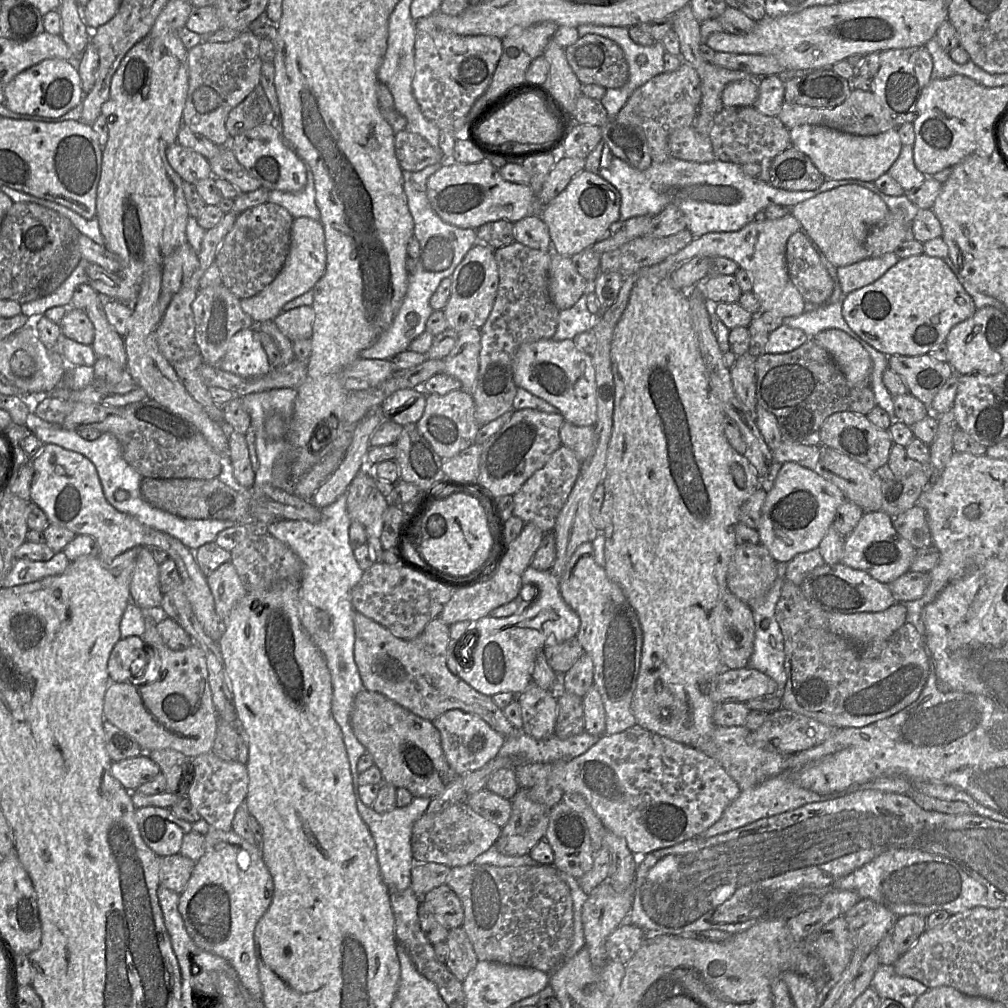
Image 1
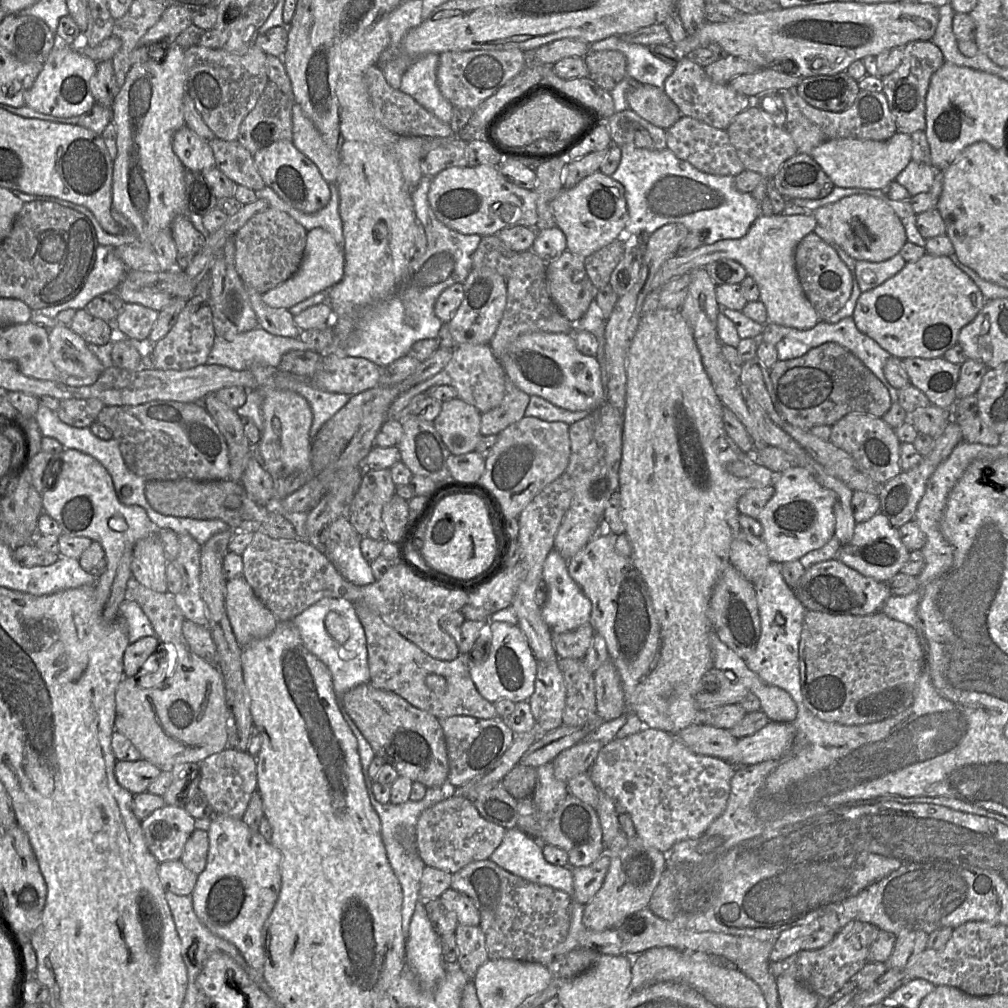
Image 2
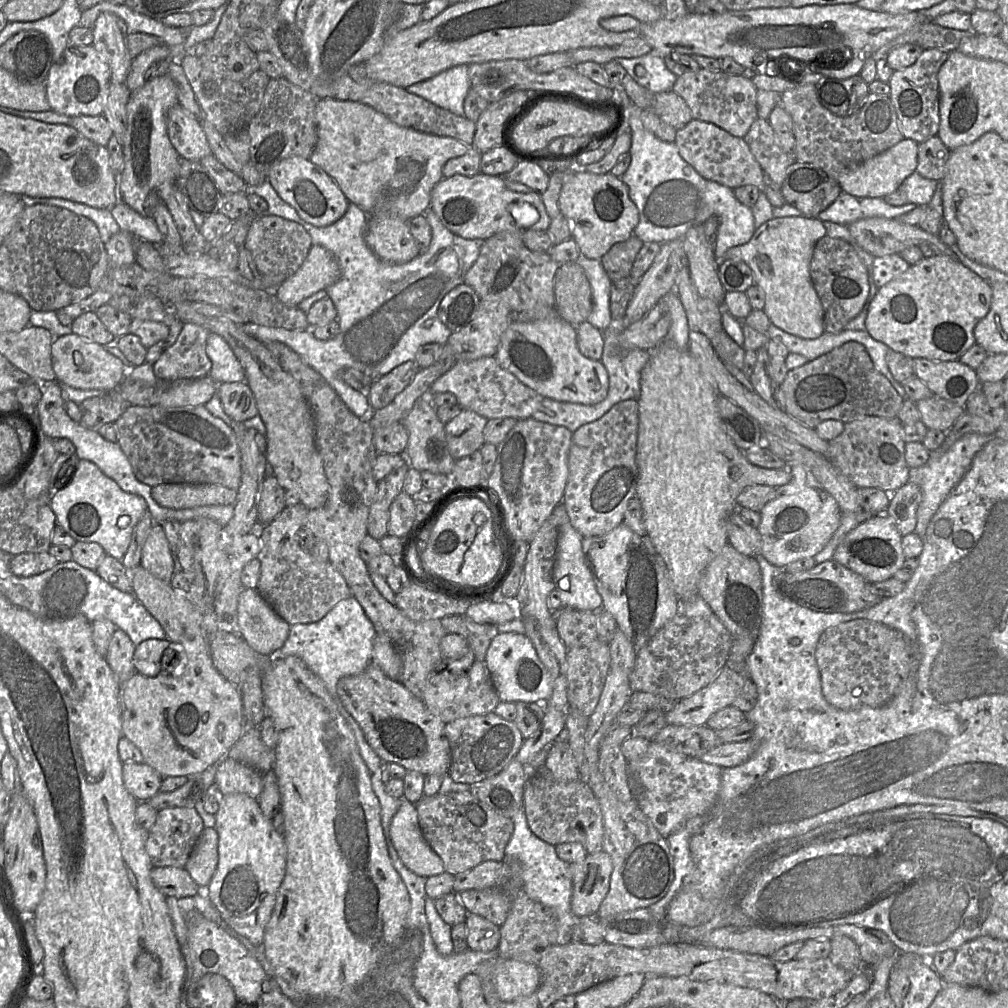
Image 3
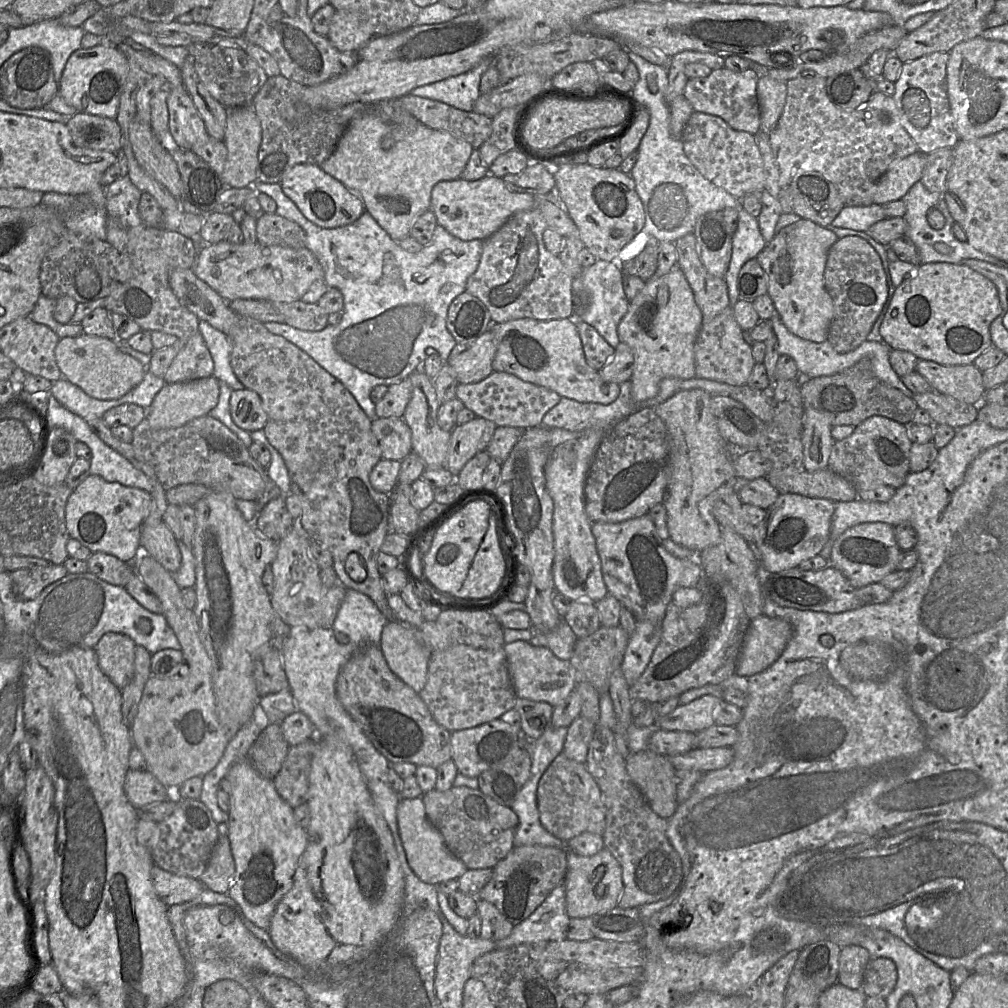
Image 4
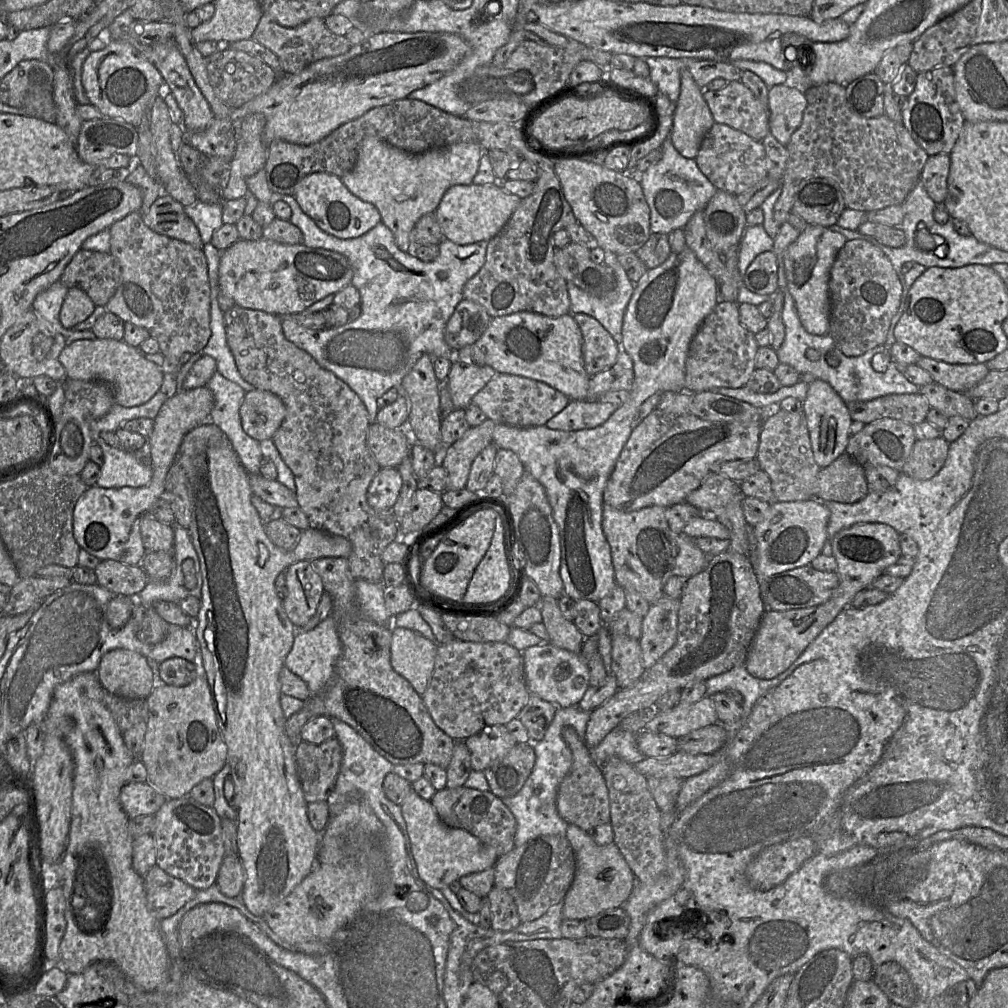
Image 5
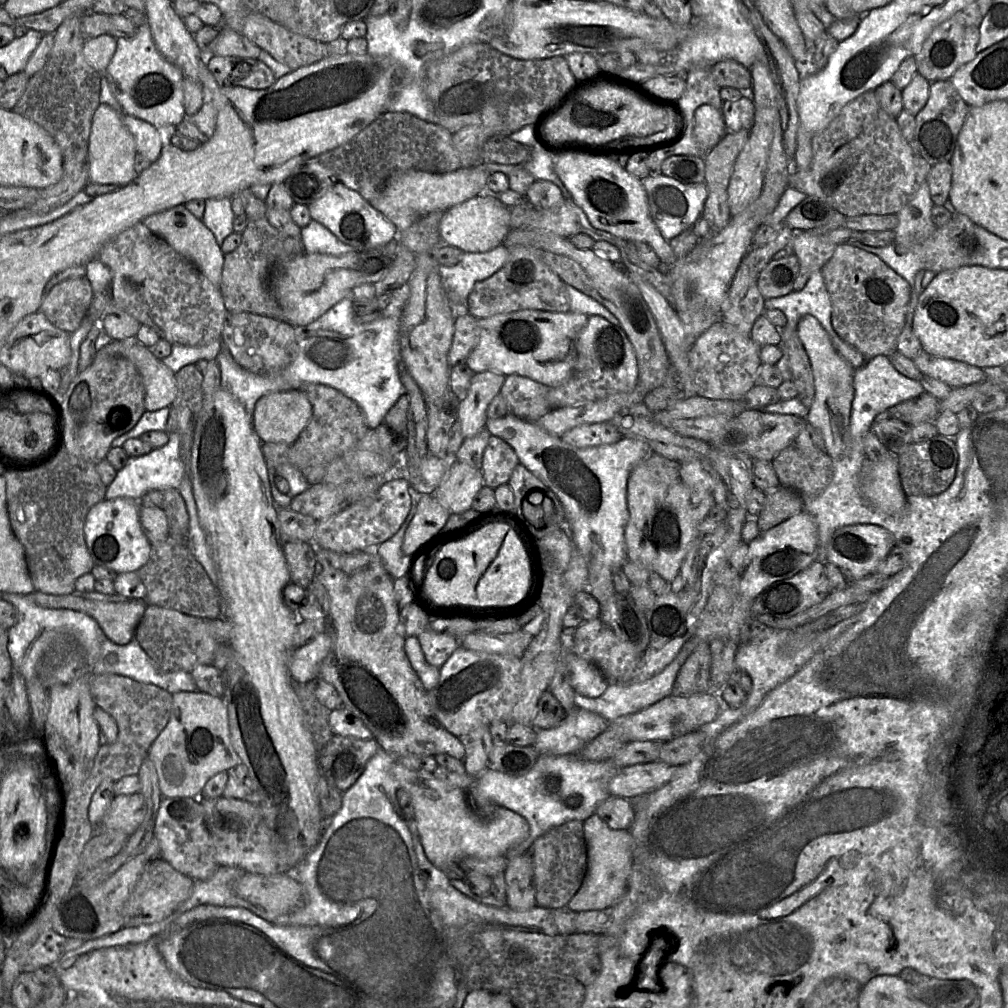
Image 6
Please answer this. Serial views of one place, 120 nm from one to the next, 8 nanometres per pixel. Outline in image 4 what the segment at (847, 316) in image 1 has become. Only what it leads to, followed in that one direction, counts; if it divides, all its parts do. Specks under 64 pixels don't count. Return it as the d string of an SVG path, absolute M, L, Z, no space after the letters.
M932 262L918 265L917 273L897 286L889 300L887 311L879 327L882 341L891 350L913 353L918 359L942 365L971 364L992 345L990 326L1001 313L995 284L981 273L962 264Z

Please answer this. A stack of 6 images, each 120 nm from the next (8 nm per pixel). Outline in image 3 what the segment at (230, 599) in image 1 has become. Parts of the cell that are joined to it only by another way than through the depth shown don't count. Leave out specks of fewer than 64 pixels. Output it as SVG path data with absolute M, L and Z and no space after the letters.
M245 587L239 595L237 625L250 647L264 655L271 655L279 650L284 645L290 629L290 625L272 609L258 591L248 587Z

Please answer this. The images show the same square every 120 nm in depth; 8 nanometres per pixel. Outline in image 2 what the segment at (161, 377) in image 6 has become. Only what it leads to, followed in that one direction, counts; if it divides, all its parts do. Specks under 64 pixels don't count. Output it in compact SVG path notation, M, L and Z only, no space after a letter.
M59 323L48 332L50 356L62 376L88 377L98 375L105 367L89 350L83 338L69 326Z

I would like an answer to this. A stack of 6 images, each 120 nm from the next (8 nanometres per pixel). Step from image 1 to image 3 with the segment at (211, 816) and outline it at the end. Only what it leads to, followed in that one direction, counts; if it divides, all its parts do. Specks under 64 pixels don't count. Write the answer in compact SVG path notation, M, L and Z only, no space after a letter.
M227 757L218 767L215 785L224 795L242 793L257 798L263 787L263 775L251 766Z

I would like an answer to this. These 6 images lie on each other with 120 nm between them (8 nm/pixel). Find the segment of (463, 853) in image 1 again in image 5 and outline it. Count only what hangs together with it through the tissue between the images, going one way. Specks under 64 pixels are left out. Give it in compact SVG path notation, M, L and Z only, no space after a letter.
M465 786L444 788L436 791L430 801L445 825L468 831L484 844L494 847L499 857L506 855L515 847L516 819L502 799L492 792Z

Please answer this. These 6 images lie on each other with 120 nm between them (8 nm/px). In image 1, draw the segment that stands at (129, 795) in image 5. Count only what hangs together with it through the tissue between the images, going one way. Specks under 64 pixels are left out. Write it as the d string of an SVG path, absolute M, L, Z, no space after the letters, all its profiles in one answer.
M142 753L140 756L113 762L111 772L127 791L136 792L141 785L156 777L161 769L147 753Z

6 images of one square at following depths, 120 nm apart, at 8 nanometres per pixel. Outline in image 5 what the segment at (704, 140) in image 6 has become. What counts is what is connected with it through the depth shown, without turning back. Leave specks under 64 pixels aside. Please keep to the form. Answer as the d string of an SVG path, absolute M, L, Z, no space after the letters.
M688 70L681 72L681 87L673 115L673 124L670 132L670 139L676 151L689 159L696 158L703 138L716 122L712 113L703 98L705 87L699 87L693 80Z

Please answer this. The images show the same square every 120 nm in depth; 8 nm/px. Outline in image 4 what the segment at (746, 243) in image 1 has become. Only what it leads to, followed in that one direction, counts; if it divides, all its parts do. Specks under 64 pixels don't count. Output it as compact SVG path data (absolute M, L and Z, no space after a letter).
M800 218L784 227L756 256L768 277L768 291L775 310L787 329L813 342L827 340L834 313L833 301L825 286L828 252L839 237L826 227Z

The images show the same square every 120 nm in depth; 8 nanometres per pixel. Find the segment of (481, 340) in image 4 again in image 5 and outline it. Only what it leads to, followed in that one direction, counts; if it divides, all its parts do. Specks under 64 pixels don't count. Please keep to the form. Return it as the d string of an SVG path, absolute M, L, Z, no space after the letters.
M453 358L446 383L451 393L454 407L465 410L471 404L472 398L497 373L495 369L488 365L466 364Z

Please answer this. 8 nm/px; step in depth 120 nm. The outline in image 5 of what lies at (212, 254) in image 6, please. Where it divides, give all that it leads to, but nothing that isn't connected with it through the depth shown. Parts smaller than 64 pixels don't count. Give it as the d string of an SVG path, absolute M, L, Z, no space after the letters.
M162 194L142 214L143 222L154 232L202 249L204 243L184 207L170 195Z

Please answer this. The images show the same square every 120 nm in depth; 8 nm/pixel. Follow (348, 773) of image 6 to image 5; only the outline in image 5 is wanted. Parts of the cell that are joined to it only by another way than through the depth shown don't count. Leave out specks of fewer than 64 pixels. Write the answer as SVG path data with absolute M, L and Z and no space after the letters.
M335 737L321 743L301 741L296 745L295 759L306 802L327 800L341 769L340 742Z

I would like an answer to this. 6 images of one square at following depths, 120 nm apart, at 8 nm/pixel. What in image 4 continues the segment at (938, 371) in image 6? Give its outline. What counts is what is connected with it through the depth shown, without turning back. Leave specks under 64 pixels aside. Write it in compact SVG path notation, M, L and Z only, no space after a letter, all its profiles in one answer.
M919 359L915 371L928 381L932 390L967 404L977 405L984 397L983 372L973 363L942 365Z

